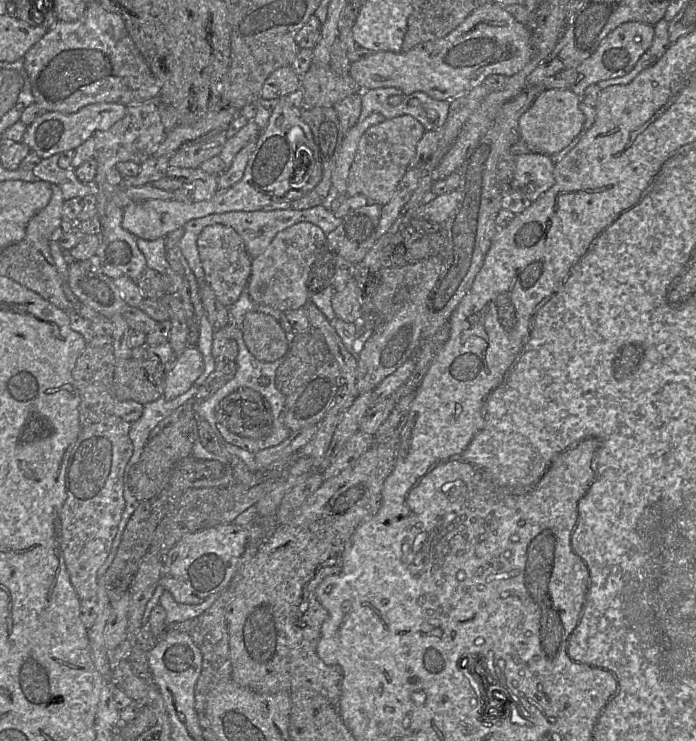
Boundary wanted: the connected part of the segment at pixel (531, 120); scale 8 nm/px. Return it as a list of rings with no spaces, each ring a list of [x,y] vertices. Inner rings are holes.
[[[569,89],[543,91],[532,106],[519,119],[520,138],[529,146],[532,153],[548,156],[567,147],[581,132],[585,115],[581,111],[581,99]]]

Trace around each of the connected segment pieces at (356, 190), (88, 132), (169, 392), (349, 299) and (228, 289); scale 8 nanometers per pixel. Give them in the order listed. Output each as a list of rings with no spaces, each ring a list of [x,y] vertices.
[[[411,115],[385,119],[368,128],[361,136],[350,167],[347,196],[364,195],[381,206],[387,204],[416,154],[416,147],[426,129]]]
[[[102,102],[88,104],[70,114],[57,111],[46,112],[27,126],[22,142],[41,159],[74,150],[88,138],[93,137],[96,132],[107,130],[121,120],[126,114],[126,108],[122,103]]]
[[[188,346],[178,355],[174,367],[167,372],[163,397],[174,399],[188,391],[204,371],[204,362],[197,346]]]
[[[349,280],[342,290],[335,292],[332,298],[332,308],[336,317],[347,323],[358,323],[362,315],[363,298],[367,299],[356,281]]]
[[[212,224],[203,229],[197,245],[205,282],[209,284],[219,301],[229,308],[246,290],[251,274],[252,258],[241,236],[230,226]]]

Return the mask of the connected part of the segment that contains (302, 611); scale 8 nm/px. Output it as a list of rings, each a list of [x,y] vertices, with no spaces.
[[[399,441],[374,444],[346,469],[324,480],[295,513],[276,526],[238,572],[235,592],[225,611],[232,679],[235,683],[260,693],[291,693],[300,688],[312,689],[338,709],[343,671],[340,666],[326,664],[317,654],[328,611],[317,600],[315,590],[324,578],[340,570],[341,553],[351,536],[361,523],[379,510],[384,482],[396,463]]]

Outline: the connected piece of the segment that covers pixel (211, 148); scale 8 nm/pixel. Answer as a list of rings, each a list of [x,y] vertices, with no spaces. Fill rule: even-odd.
[[[223,131],[207,140],[189,145],[170,157],[168,165],[179,168],[199,168],[203,162],[219,156],[227,139],[227,132]]]

